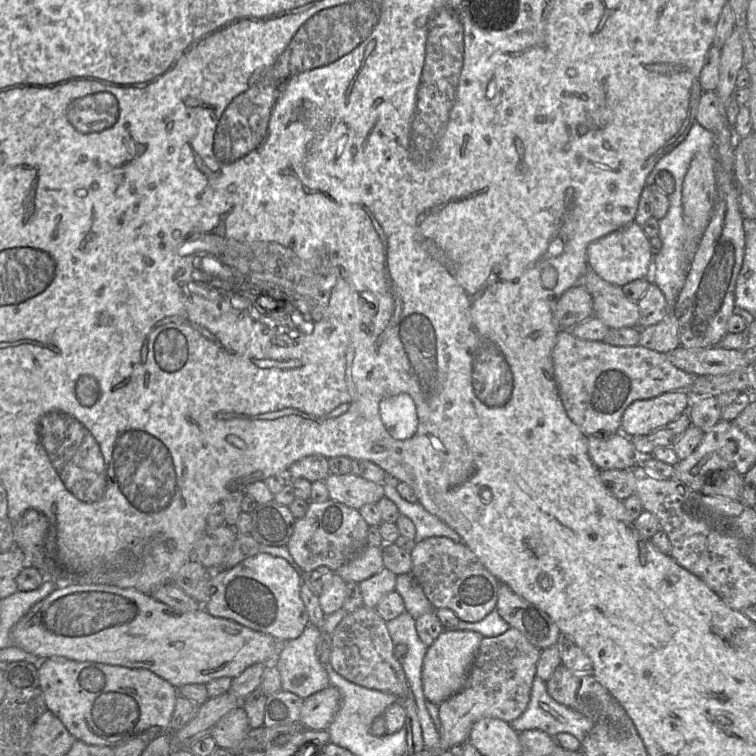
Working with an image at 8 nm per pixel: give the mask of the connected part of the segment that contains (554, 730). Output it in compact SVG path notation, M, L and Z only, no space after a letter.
M535 676L530 700L524 713L510 725L518 733L525 730L541 730L555 737L565 732L580 742L591 731L595 722L579 712L557 703L547 692L546 682Z

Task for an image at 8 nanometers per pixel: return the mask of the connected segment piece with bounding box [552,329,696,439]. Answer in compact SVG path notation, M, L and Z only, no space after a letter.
M560 329L557 333L554 347L552 349L552 360L554 368L554 378L557 385L559 397L562 401L564 409L568 417L575 423L578 428L586 436L599 436L601 439L613 435L615 433L621 433L621 420L625 409L634 401L642 399L650 399L657 397L666 392L672 391L686 391L692 385L695 380L695 375L687 373L675 367L668 359L665 353L660 353L655 350L651 350L639 344L635 346L616 346L602 341L586 340L574 336L569 329Z

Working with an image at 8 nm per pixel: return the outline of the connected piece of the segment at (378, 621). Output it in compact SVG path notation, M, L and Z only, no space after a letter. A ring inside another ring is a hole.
M361 606L349 612L332 634L330 664L346 680L368 689L396 695L404 700L411 694L404 669L394 655L394 644L386 622L375 609Z

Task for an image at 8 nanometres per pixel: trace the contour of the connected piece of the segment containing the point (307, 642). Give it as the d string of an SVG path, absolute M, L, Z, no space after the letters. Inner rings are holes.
M309 623L298 638L281 643L276 668L280 673L282 690L306 699L330 686L325 666L316 655L321 634L321 628ZM297 676L303 676L305 680L295 686L292 681Z

